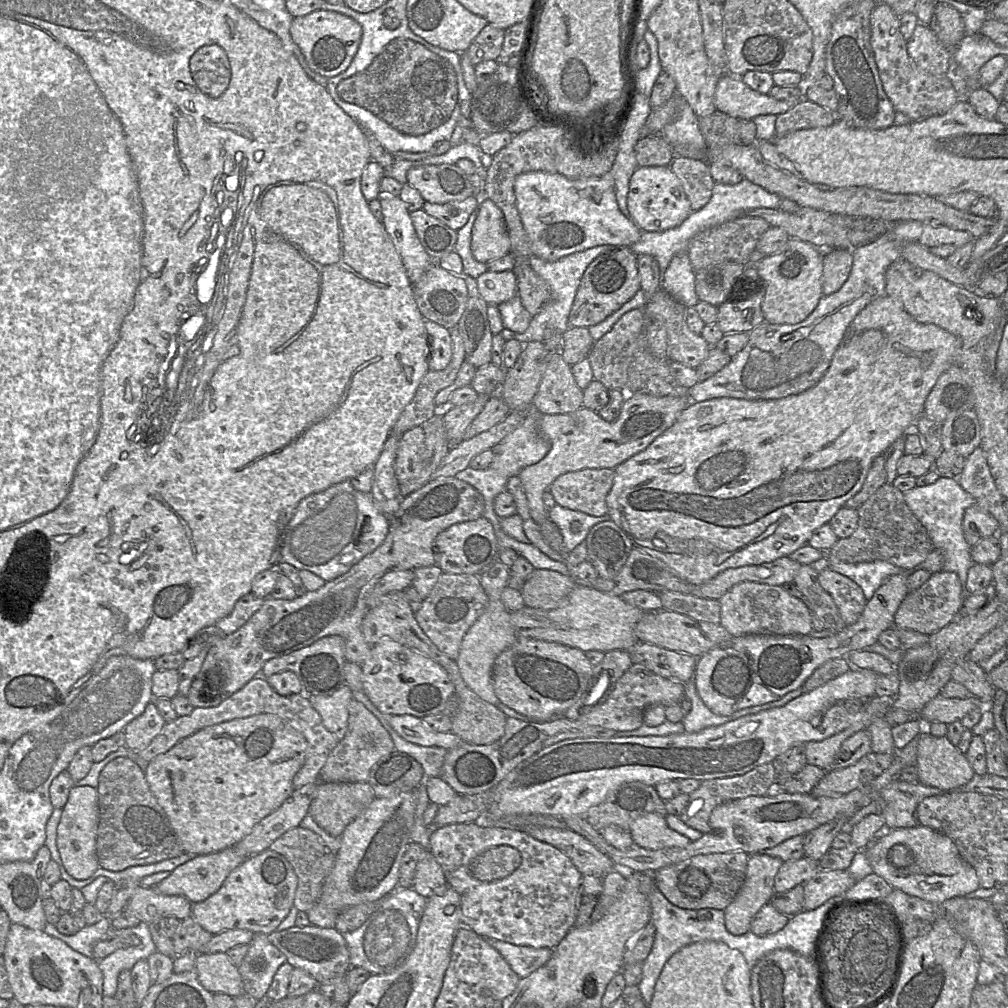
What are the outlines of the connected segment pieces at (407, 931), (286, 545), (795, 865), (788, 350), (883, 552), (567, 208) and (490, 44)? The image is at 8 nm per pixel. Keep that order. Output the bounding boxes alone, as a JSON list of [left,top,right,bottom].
[[343,887,427,975],[281,480,390,581],[774,856,819,893],[689,222,922,402],[827,484,934,569],[514,171,641,261],[466,24,504,66]]

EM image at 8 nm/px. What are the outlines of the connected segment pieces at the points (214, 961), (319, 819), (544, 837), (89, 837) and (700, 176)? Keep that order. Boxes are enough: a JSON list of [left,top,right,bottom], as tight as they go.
[[195,952,244,997],[308,782,375,837],[522,826,614,878],[57,786,100,880],[670,156,715,211]]

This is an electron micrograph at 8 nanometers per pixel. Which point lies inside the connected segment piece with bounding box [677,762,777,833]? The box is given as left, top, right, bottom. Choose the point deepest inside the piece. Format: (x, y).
(695, 814)

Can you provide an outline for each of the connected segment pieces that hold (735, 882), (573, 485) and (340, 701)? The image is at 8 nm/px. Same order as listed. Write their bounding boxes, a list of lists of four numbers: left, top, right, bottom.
[[653,851,749,911],[549,468,614,517],[307,685,353,741]]

